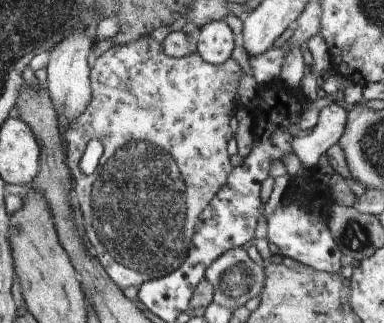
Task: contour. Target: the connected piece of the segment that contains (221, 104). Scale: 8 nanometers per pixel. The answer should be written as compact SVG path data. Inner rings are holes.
M152 35L142 36L140 39L129 44L116 45L96 58L96 62L91 69L91 84L93 89L93 98L90 107L71 125L66 131L66 151L68 154L67 163L70 169L71 180L74 181L74 197L77 197L79 209L84 220L84 234L88 245L88 252L100 260L104 269L111 275L111 278L122 288L132 287L132 285L142 285L151 278L159 278L166 274L172 273L178 269L188 257L191 250L192 240L195 237L196 228L199 225L203 211L215 195L223 189L228 181L228 176L235 167L232 167L230 153L228 153L228 143L235 137L230 127L230 119L236 116L239 108L239 85L243 77L244 69L236 59L228 59L226 63L214 65L208 63L198 52L194 52L182 59L173 58L167 54L163 44ZM98 139L103 147L103 154L100 157L98 166L95 171L89 175L84 175L78 165L80 157L86 151L86 145Z

